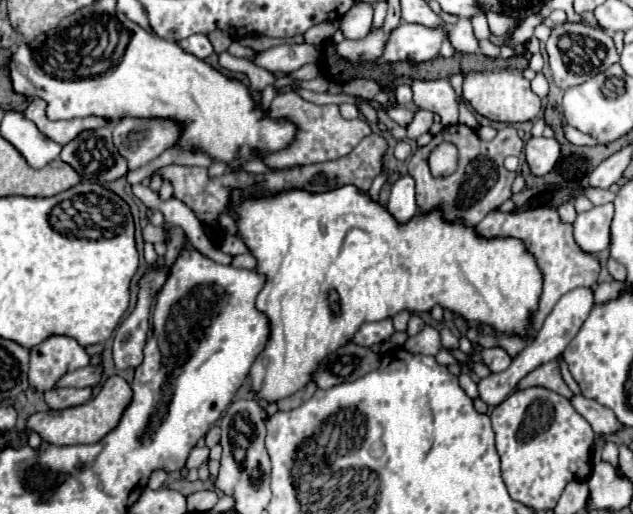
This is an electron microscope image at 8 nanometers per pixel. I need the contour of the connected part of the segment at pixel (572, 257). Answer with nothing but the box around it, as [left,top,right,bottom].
[474,206,600,331]

